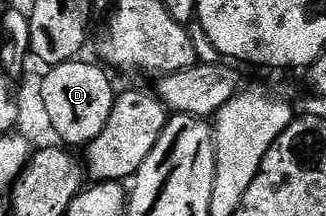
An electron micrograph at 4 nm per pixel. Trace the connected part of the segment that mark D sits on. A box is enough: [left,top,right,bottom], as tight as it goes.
[42,60,118,148]

